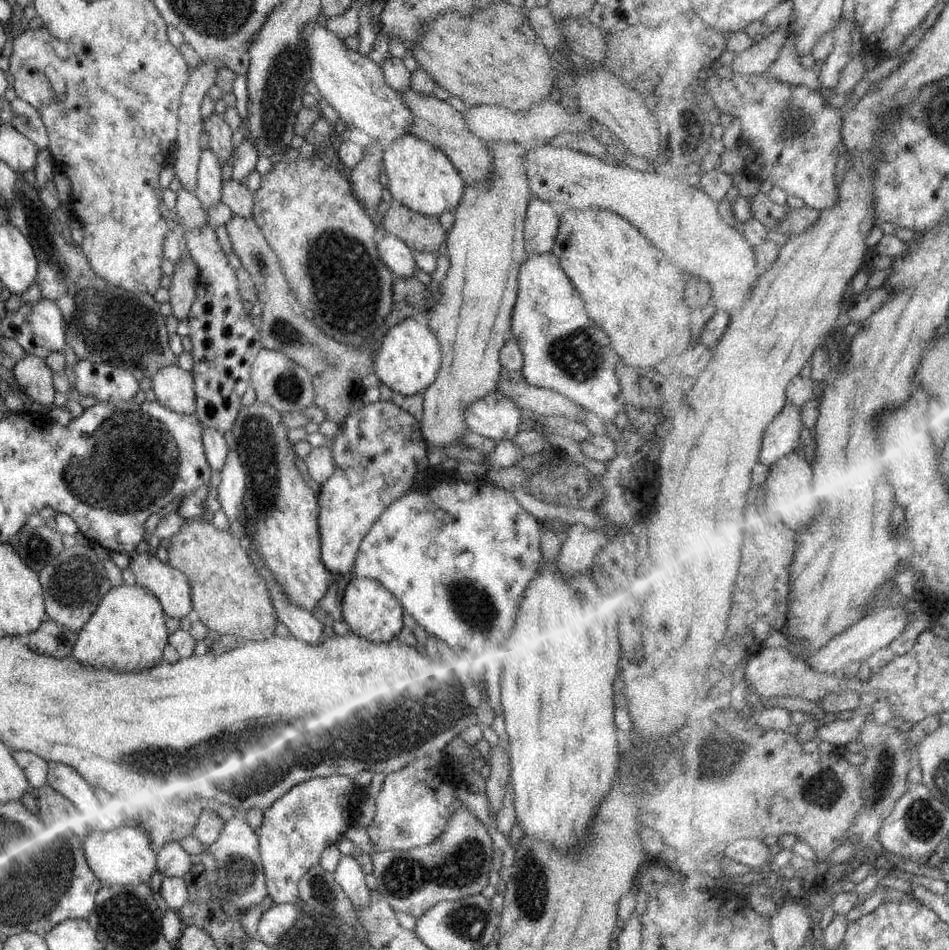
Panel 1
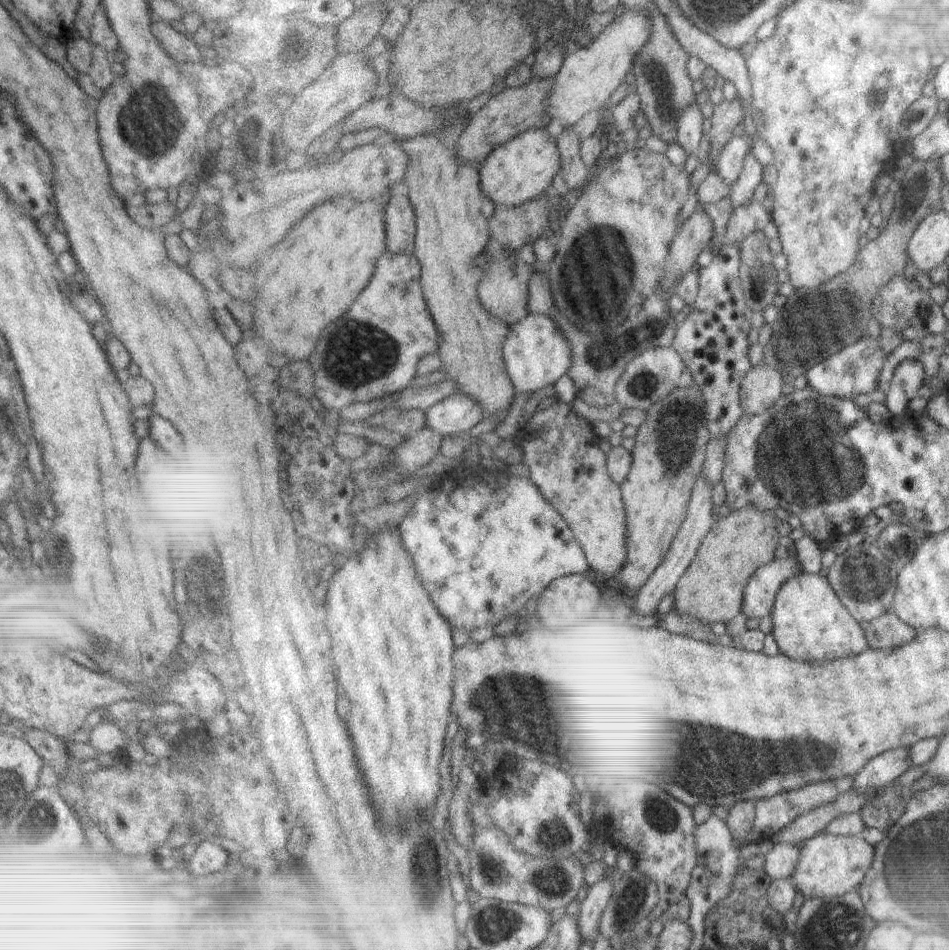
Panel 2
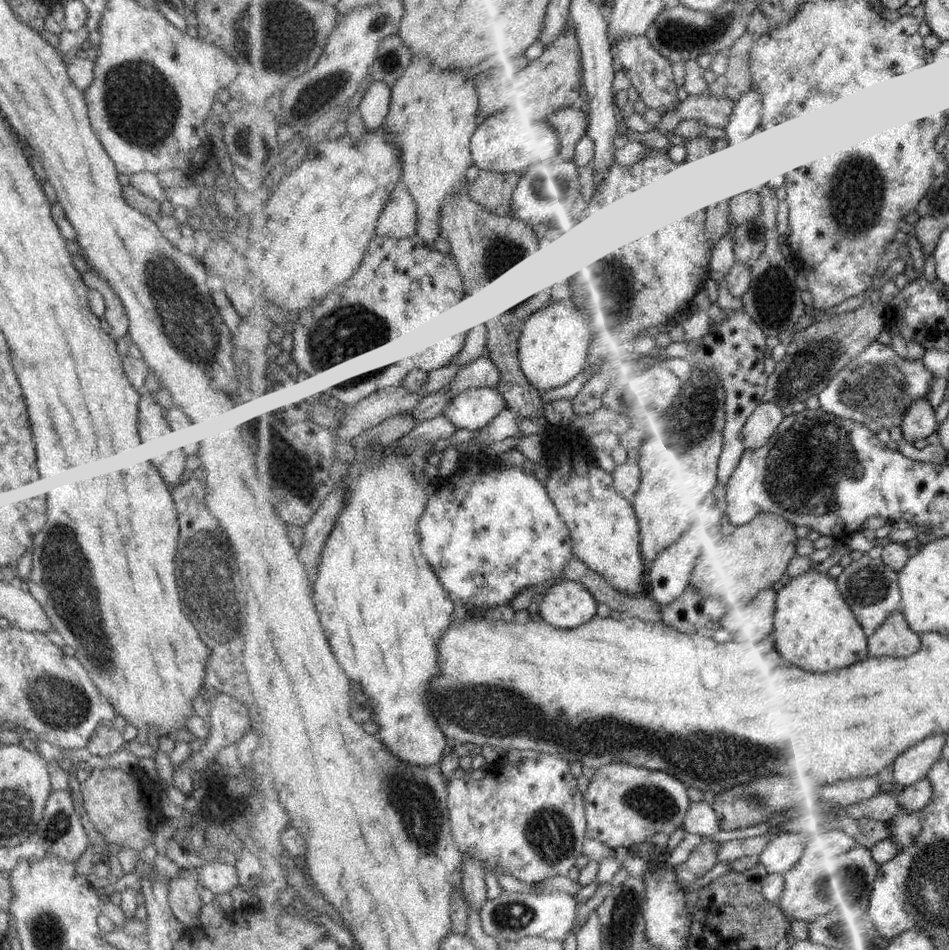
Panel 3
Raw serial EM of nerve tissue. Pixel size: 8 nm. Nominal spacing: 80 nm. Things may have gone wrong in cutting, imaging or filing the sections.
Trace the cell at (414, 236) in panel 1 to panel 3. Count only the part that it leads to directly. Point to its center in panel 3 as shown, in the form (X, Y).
(495, 192)

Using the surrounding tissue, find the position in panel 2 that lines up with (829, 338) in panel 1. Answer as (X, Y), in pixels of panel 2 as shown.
(111, 334)

